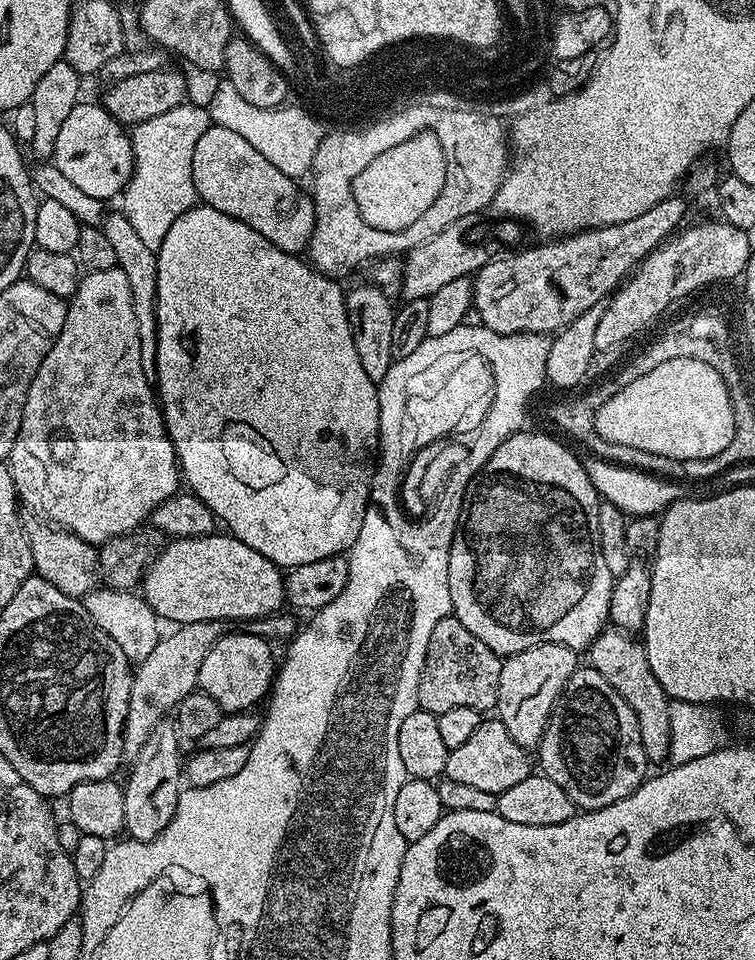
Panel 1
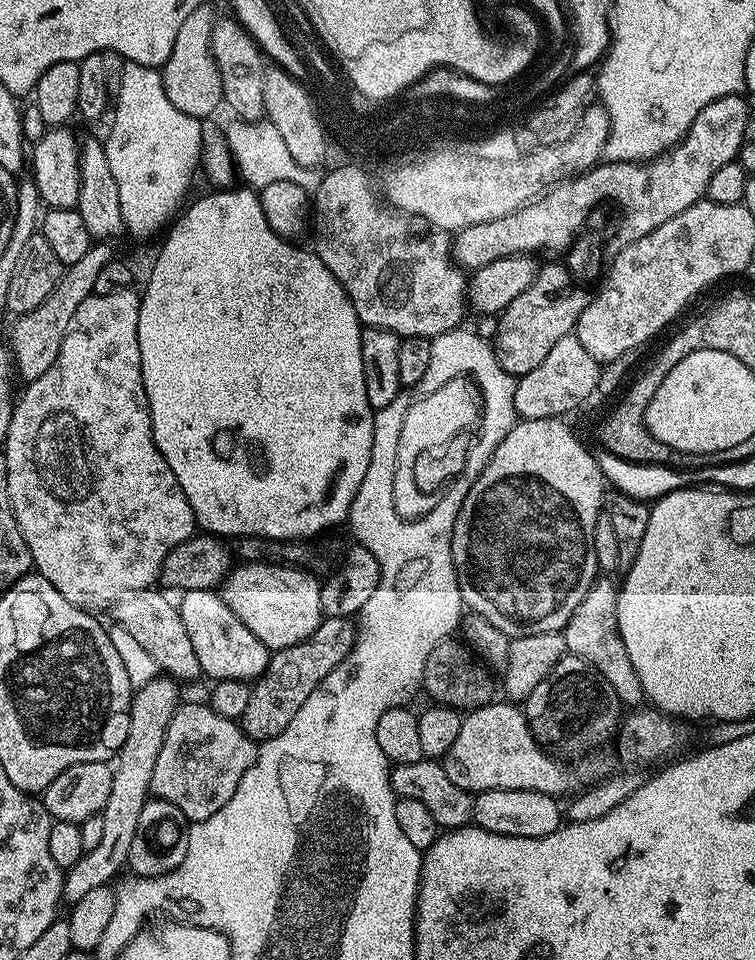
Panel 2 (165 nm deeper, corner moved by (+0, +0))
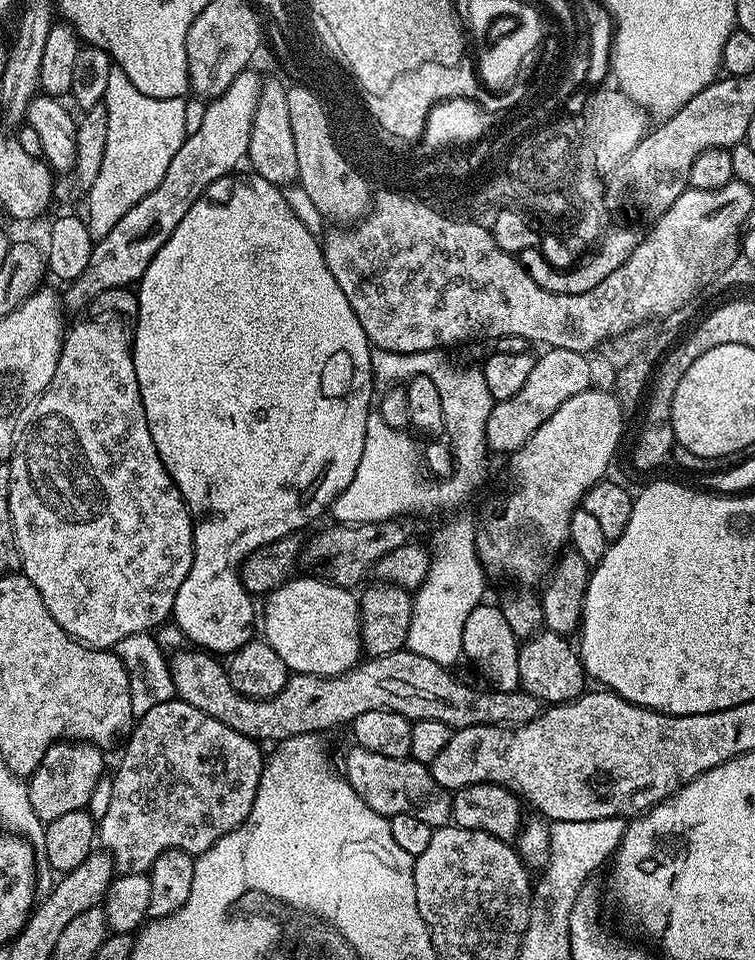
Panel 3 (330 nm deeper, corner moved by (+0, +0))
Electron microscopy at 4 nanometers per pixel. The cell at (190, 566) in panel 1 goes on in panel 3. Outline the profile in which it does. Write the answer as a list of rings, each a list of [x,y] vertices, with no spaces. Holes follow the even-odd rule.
[[[300,574],[267,593],[262,604],[262,639],[286,662],[289,673],[310,674],[311,676],[337,676],[349,672],[362,660],[360,643],[360,601],[355,591],[339,588],[323,578],[312,574]]]

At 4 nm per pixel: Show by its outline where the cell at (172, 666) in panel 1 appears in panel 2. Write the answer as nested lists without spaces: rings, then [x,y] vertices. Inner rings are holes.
[[[157,675],[148,685],[135,689],[130,714],[130,734],[126,734],[126,742],[120,748],[114,760],[112,781],[110,782],[110,798],[106,798],[106,806],[100,813],[102,818],[102,839],[94,850],[85,852],[75,866],[64,872],[64,900],[69,905],[78,902],[89,890],[95,890],[103,884],[111,885],[112,879],[128,862],[130,842],[134,842],[138,830],[138,818],[142,818],[142,806],[149,800],[154,778],[154,762],[158,762],[158,750],[162,750],[162,742],[166,738],[166,726],[170,726],[170,718],[174,718],[177,708],[182,703],[181,685],[167,675]]]

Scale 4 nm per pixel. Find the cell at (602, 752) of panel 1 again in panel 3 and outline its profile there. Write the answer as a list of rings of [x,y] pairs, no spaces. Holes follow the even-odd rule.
[[[541,630],[519,645],[516,654],[516,677],[520,680],[520,688],[545,705],[565,704],[567,700],[574,700],[585,691],[584,662],[579,651],[573,645],[571,648],[568,643],[557,632]]]

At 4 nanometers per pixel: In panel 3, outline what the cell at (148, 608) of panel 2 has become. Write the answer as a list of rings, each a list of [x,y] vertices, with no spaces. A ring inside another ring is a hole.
[[[188,650],[185,656],[180,656],[175,661],[171,661],[171,673],[173,676],[173,685],[176,687],[175,695],[179,699],[184,700],[190,706],[194,706],[198,710],[202,710],[202,714],[210,714],[210,718],[218,718],[218,722],[222,722],[222,726],[230,726],[230,730],[238,730],[238,734],[242,734],[246,738],[257,742],[265,742],[264,740],[273,740],[273,742],[279,742],[282,740],[289,740],[295,736],[301,736],[302,734],[325,734],[331,728],[336,728],[339,724],[344,726],[351,725],[354,718],[358,718],[358,714],[366,714],[369,710],[390,710],[394,714],[402,714],[407,720],[425,720],[431,718],[434,722],[446,722],[446,726],[450,726],[452,729],[465,728],[466,726],[478,726],[479,724],[499,724],[501,726],[515,726],[518,724],[525,724],[533,720],[535,716],[539,716],[542,711],[542,702],[538,698],[534,698],[529,692],[523,690],[517,690],[514,692],[497,692],[495,690],[489,690],[484,688],[471,688],[468,684],[463,684],[460,680],[455,680],[451,676],[449,669],[445,665],[438,662],[430,662],[430,658],[422,658],[422,654],[414,654],[407,650],[401,650],[394,654],[386,654],[385,656],[374,656],[365,659],[363,662],[356,665],[355,668],[351,668],[349,672],[343,672],[337,676],[311,676],[310,674],[302,674],[301,672],[289,675],[286,686],[282,686],[282,690],[278,694],[274,694],[270,700],[255,700],[249,696],[243,696],[238,694],[238,690],[234,690],[230,686],[230,678],[228,677],[227,667],[223,663],[219,664],[219,659],[216,659],[213,655],[207,654],[202,650]]]

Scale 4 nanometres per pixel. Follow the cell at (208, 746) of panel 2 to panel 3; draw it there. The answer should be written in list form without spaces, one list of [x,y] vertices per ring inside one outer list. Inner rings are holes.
[[[179,698],[166,701],[137,719],[123,748],[124,757],[112,776],[110,807],[98,821],[99,847],[111,856],[112,867],[121,876],[147,873],[152,863],[171,848],[188,852],[194,858],[210,850],[218,838],[230,834],[250,814],[266,763],[257,741],[230,730],[230,726],[222,726],[218,718],[202,714],[202,710]]]

